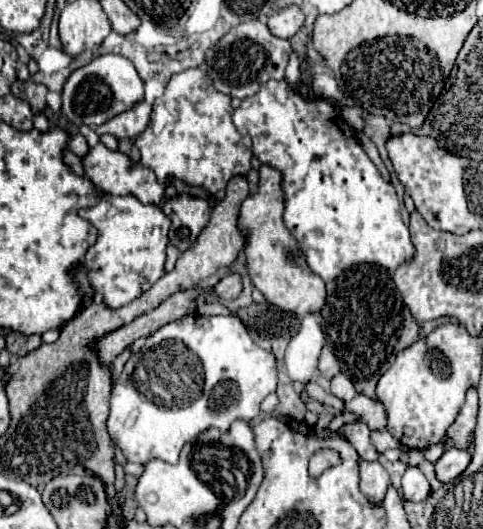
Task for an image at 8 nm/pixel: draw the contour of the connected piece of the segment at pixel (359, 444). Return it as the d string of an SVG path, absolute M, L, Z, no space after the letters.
M363 422L351 424L347 428L347 440L355 446L355 450L359 452L361 460L375 460L375 448L371 446L371 438L369 438L369 428Z

